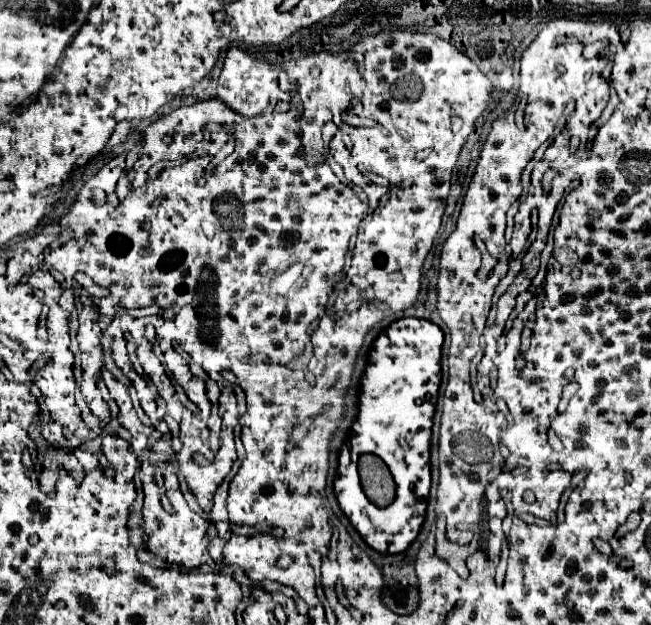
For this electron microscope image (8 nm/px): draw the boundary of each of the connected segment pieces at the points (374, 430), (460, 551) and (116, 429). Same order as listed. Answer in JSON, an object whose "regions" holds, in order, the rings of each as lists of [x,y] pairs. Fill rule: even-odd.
{"regions":[[[[415,317],[399,319],[391,323],[373,343],[373,349],[369,353],[369,365],[365,369],[365,377],[361,379],[363,391],[359,397],[359,415],[339,455],[341,463],[339,463],[339,479],[335,479],[335,495],[343,513],[357,529],[357,533],[363,537],[363,541],[369,547],[377,549],[379,553],[403,553],[417,539],[425,521],[427,497],[431,485],[431,463],[429,463],[431,425],[437,403],[437,391],[441,383],[441,345],[443,345],[443,331],[435,323]],[[363,453],[379,455],[393,473],[393,479],[397,483],[397,499],[389,505],[389,513],[387,507],[377,507],[373,503],[355,503],[355,481],[357,481],[355,469]]],[[[438,515],[436,519],[436,554],[437,556],[450,563],[450,566],[463,579],[469,576],[469,571],[465,563],[469,553],[474,553],[480,549],[479,545],[480,533],[477,530],[472,542],[467,546],[460,546],[450,541],[446,536],[446,519],[444,515]],[[464,556],[464,557],[461,557]]],[[[115,414],[104,428],[102,436],[107,433],[116,433],[119,437],[122,436],[122,438],[126,440],[128,439],[128,436],[130,436],[130,433],[120,425]]]]}

